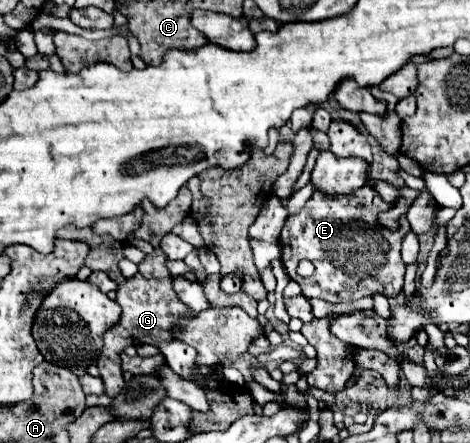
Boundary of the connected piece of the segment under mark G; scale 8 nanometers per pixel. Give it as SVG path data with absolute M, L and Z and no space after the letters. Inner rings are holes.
M160 247L154 249L154 253L146 255L144 261L138 263L138 273L132 279L126 279L118 293L116 293L116 301L122 307L122 315L120 321L104 335L104 347L98 355L98 371L100 377L104 381L104 393L114 399L120 389L124 387L124 379L120 373L120 359L118 359L118 351L122 351L128 345L140 345L140 343L150 343L156 345L158 341L172 341L172 327L174 323L178 323L182 317L182 313L190 311L184 303L178 301L174 289L172 289L172 279L170 273L166 269L166 257L160 251Z

